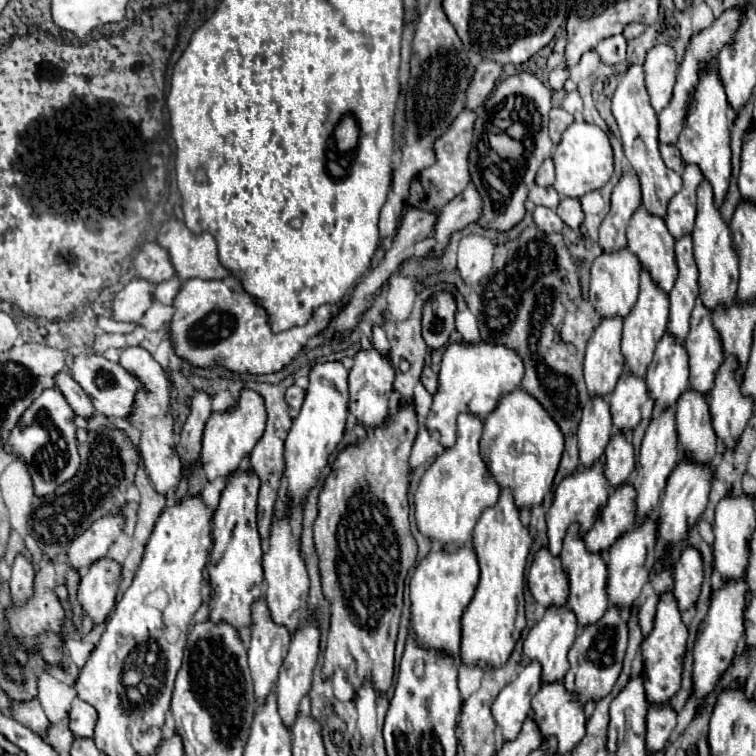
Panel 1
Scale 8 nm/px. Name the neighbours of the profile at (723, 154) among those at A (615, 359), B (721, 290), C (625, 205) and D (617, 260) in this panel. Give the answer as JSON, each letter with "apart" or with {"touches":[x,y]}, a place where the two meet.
{"A":"apart","B":{"touches":[712,190]},"C":"apart","D":"apart"}

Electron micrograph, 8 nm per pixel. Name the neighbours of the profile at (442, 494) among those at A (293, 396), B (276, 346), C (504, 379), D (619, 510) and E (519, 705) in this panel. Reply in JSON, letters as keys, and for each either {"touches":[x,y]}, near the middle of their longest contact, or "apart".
{"A":"apart","B":"apart","C":{"touches":[456,425]},"D":"apart","E":"apart"}

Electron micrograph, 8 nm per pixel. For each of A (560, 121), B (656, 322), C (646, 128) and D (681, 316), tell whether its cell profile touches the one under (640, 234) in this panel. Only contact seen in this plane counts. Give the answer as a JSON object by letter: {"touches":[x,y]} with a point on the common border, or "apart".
{"A":"apart","B":{"touches":[655,280]},"C":{"touches":[651,212]},"D":{"touches":[676,264]}}

